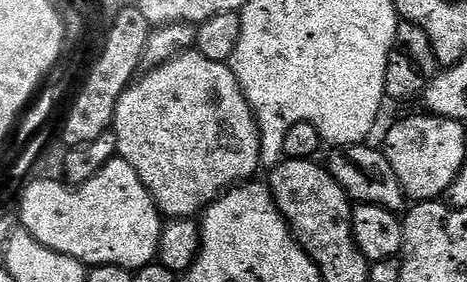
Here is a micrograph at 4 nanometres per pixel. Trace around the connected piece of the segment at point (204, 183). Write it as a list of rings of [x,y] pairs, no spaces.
[[[189,51],[180,57],[168,61],[157,69],[149,69],[139,79],[133,80],[132,84],[125,89],[118,99],[116,118],[112,120],[112,129],[117,135],[117,149],[119,160],[130,163],[134,171],[140,176],[140,182],[145,185],[146,191],[153,197],[153,202],[160,213],[168,219],[192,219],[205,207],[212,204],[221,193],[247,182],[261,168],[260,164],[260,132],[256,126],[256,119],[252,116],[252,108],[238,83],[238,79],[232,74],[231,64],[214,59],[206,59],[201,53]]]

